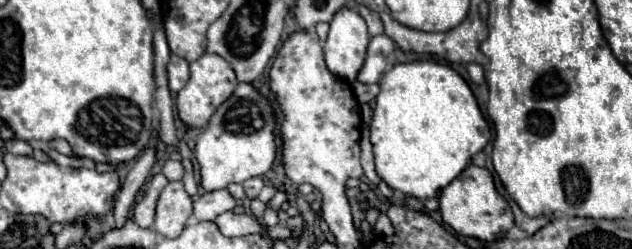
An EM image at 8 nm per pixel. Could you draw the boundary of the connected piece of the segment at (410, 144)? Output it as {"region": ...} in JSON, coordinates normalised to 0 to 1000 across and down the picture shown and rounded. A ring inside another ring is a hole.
{"region":[[[684,237],[627,253],[601,317],[601,373],[585,494],[585,558],[592,582],[595,695],[620,751],[661,799],[693,791],[696,767],[744,655],[744,639],[775,566],[775,510],[756,438],[753,390],[741,333],[715,269]]]}

